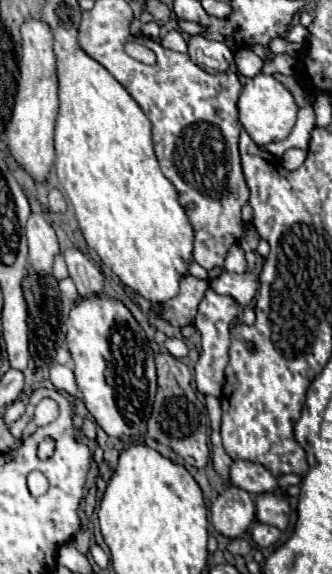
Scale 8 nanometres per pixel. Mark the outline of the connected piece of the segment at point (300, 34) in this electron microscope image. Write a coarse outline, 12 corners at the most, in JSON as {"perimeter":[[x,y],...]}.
{"perimeter":[[301,25],[291,27],[286,39],[295,43],[303,43],[309,33]]}

